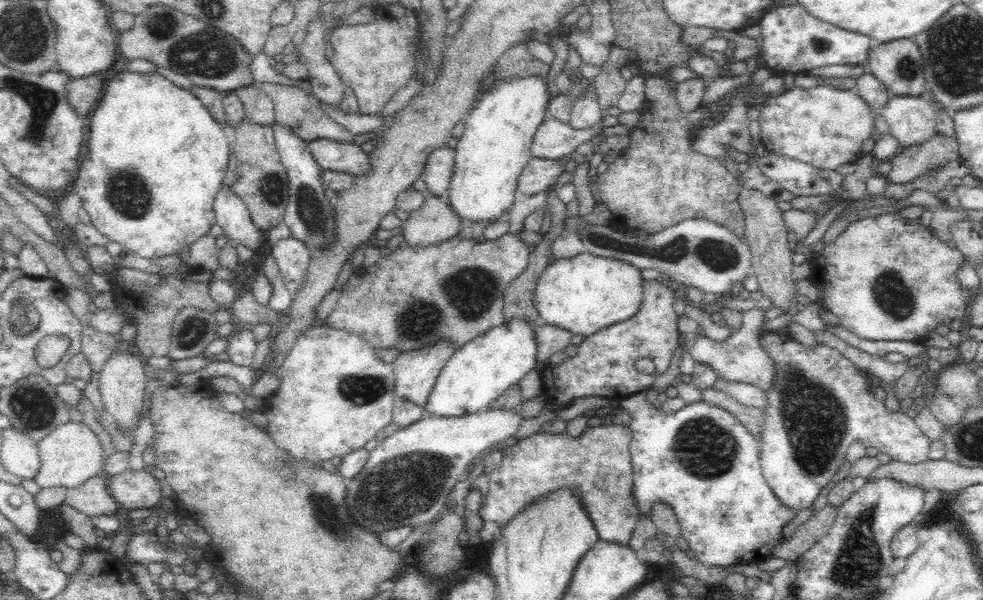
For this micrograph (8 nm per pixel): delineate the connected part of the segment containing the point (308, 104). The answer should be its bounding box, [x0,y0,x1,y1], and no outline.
[260,84,356,144]

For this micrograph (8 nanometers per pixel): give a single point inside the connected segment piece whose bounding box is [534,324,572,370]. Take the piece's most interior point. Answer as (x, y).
(550, 339)

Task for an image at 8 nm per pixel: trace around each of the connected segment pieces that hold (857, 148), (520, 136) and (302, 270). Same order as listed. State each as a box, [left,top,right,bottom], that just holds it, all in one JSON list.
[[760,84,876,170],[446,78,546,222],[272,238,312,296]]

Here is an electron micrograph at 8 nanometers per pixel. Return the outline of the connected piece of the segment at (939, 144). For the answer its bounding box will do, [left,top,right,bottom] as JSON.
[886,132,960,184]

